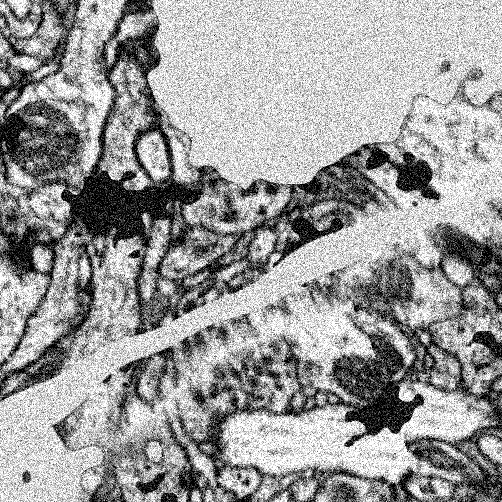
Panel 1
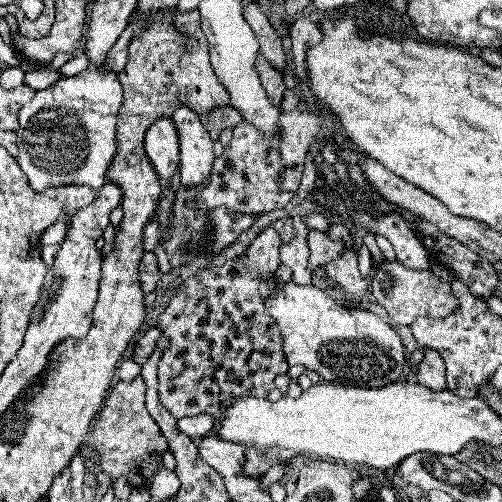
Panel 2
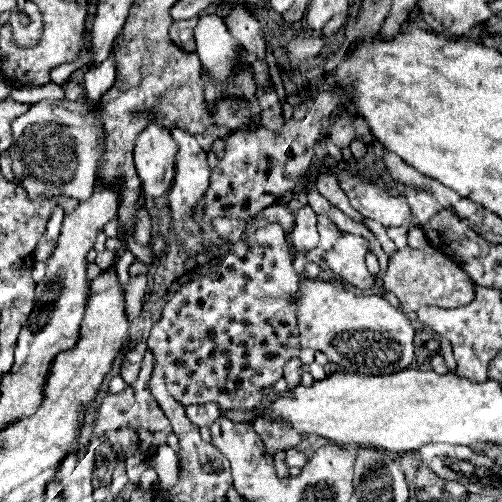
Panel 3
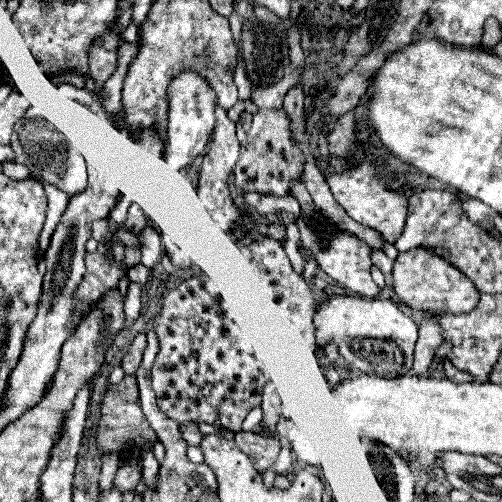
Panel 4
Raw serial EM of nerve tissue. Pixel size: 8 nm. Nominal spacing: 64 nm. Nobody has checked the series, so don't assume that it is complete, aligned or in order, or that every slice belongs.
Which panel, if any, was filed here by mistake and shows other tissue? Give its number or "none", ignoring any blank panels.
none

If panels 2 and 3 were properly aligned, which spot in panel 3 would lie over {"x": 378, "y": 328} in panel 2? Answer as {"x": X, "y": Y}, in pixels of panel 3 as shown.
{"x": 386, "y": 314}

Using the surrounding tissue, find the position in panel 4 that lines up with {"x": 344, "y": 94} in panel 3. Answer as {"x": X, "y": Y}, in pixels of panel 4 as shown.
{"x": 346, "y": 101}

